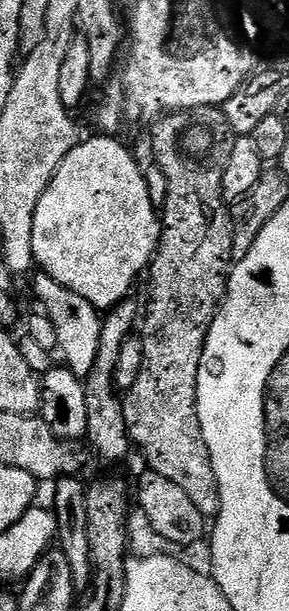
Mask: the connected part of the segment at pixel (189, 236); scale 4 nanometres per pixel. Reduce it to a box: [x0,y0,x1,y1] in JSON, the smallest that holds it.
[123,107,235,517]

